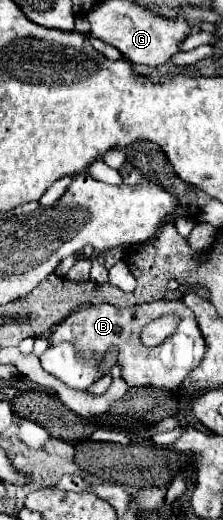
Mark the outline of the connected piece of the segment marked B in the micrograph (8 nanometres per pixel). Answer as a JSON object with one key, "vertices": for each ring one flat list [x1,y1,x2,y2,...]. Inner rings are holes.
{"vertices":[[152,301,150,305,142,305,142,307,134,307,134,309,118,309,114,305,88,305,88,307,82,307,78,311,74,311,72,315,68,315,68,319,64,319,64,323,60,323,56,327,56,331,50,335,48,339,50,343,62,343,62,341,68,341,76,347,76,351,88,355,88,353,100,353,104,355,108,349,116,347,118,349,117,364,122,369,122,379,128,383,128,387,164,387,164,389,170,389,170,391,178,391,184,377,198,365,198,361,202,359,206,347,204,347,204,337,200,335,200,329,196,325,196,319,194,319,194,313,184,305,184,301],[164,313,178,313,180,315,180,323,178,323,178,329,172,337,168,337,162,345,158,347,144,347,140,343,140,329,148,323,148,321,154,321,156,317,162,317]]}

